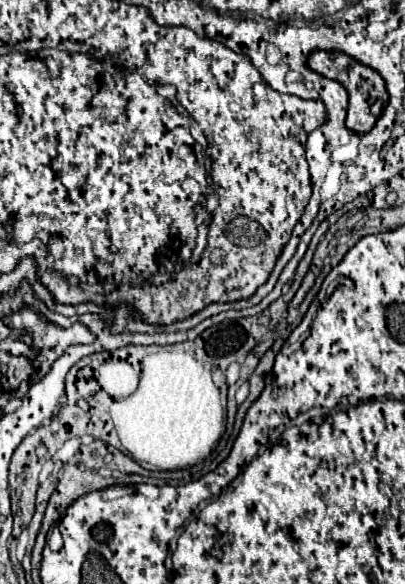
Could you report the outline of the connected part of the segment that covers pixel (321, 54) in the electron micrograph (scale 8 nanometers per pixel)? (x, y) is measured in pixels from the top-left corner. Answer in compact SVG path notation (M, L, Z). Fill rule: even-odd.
M316 50L308 56L306 64L310 66L310 70L326 76L326 78L332 78L336 82L340 82L346 90L348 90L348 96L350 96L350 106L348 106L348 116L346 116L346 128L356 132L356 134L364 134L364 132L370 132L372 126L376 124L378 116L374 116L370 112L370 106L376 102L376 100L382 100L386 102L388 100L388 92L386 92L386 86L384 86L384 80L382 76L372 70L370 66L364 66L360 62L356 62L354 58L350 58L348 54L344 52L324 52L324 50Z

